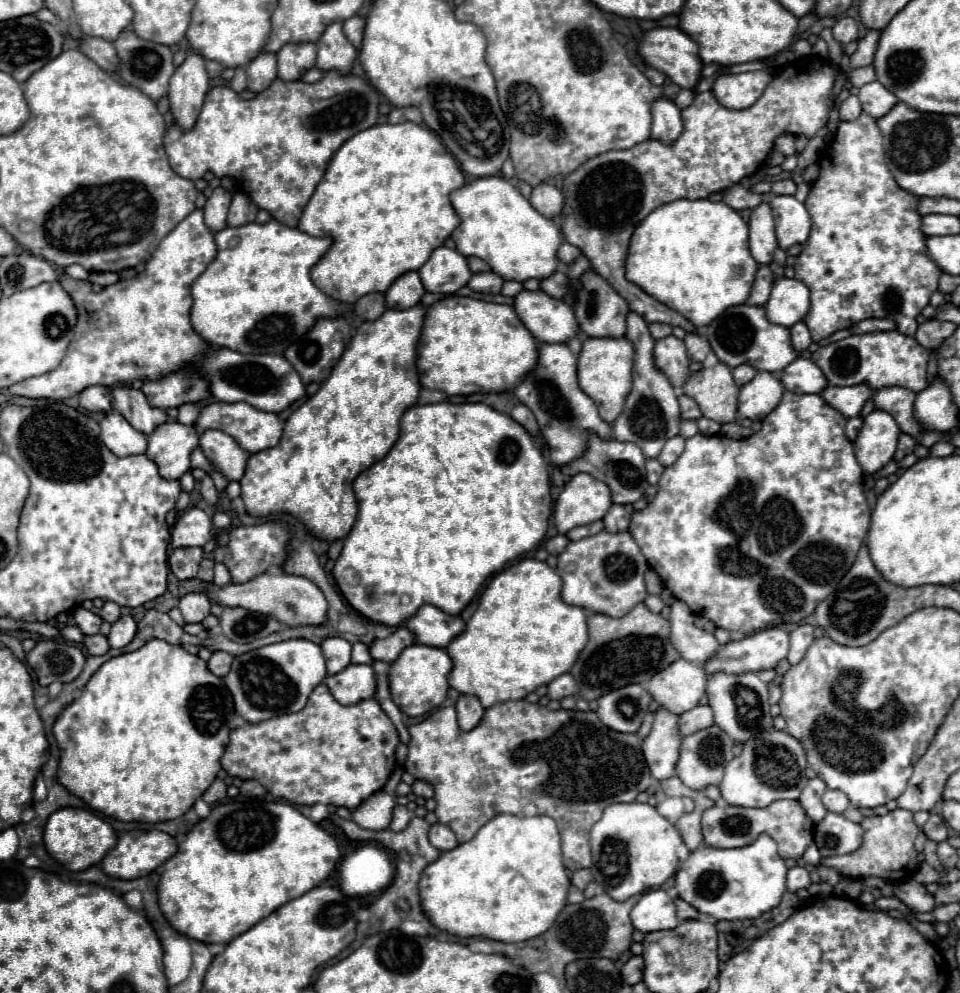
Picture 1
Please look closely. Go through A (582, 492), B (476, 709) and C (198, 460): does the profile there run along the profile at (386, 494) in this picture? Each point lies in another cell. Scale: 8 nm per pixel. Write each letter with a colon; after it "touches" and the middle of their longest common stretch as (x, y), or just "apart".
A: touches (551, 512)
B: apart
C: apart

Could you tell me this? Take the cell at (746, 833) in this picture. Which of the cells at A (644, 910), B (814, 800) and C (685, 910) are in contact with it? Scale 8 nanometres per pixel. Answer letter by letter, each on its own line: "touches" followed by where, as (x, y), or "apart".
A: apart
B: touches (806, 812)
C: apart

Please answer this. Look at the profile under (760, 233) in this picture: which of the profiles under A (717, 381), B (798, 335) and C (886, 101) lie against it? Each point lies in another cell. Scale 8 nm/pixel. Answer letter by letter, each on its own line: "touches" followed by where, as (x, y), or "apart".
A: apart
B: apart
C: apart

